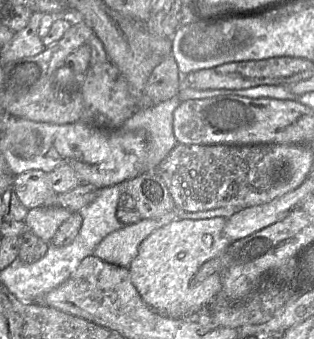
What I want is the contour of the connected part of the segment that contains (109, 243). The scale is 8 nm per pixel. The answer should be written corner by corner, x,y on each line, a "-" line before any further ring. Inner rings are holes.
176,207
160,218
141,219
108,234
95,248
93,255
122,267
129,267
137,256
141,242
156,229
176,219

